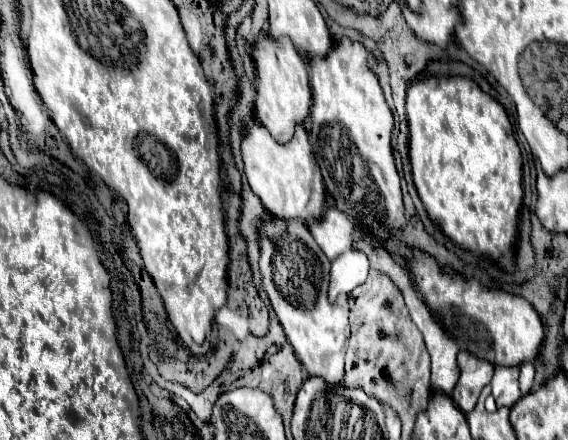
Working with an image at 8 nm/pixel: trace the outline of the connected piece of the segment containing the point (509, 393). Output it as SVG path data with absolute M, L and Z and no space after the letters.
M496 367L494 377L490 381L492 395L498 407L514 407L516 401L522 397L518 389L518 373L520 367Z

